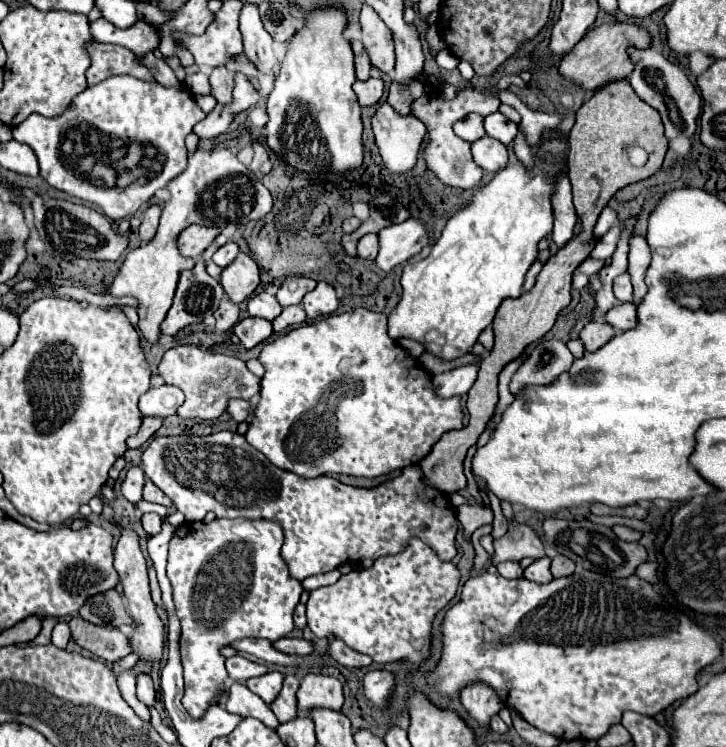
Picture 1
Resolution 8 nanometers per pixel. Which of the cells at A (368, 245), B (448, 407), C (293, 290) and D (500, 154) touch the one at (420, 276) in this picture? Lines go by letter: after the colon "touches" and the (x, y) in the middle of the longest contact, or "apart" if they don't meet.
A: apart
B: touches (387, 330)
C: apart
D: touches (499, 169)

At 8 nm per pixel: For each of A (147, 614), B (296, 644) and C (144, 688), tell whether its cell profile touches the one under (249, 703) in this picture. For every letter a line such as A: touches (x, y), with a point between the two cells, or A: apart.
A: apart
B: apart
C: apart

